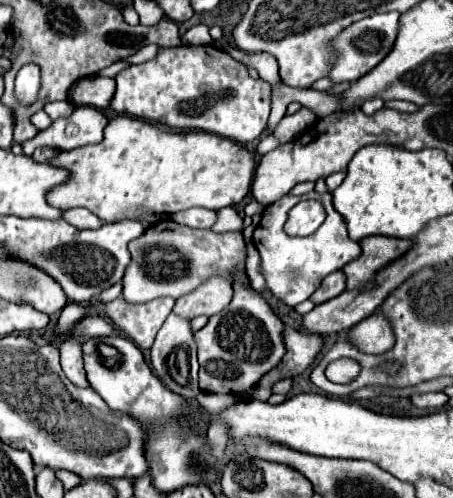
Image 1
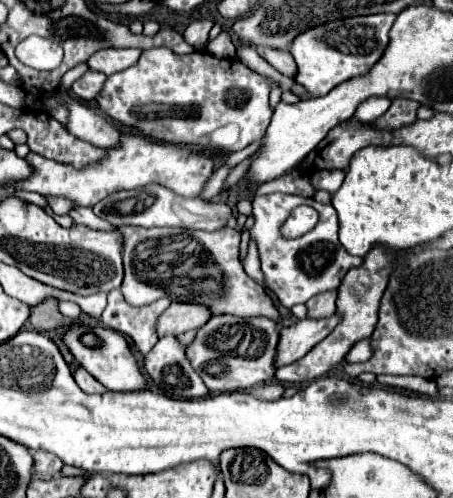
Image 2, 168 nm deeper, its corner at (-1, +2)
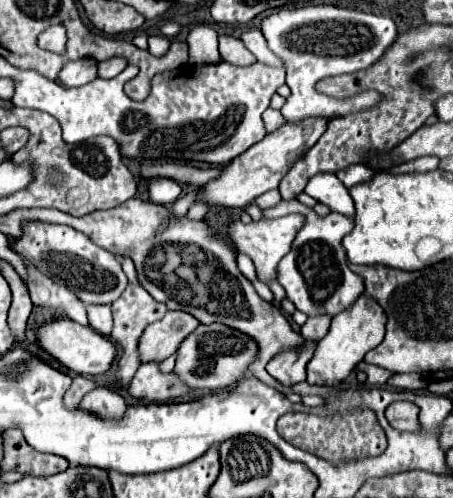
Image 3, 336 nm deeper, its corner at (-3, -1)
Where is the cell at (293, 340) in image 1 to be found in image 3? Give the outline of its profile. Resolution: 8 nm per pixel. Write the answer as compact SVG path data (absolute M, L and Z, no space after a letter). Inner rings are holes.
M361 296L351 308L333 318L327 336L317 342L315 356L307 364L307 382L317 386L337 386L337 382L343 382L369 350L383 342L383 336L385 336L383 308L375 300Z

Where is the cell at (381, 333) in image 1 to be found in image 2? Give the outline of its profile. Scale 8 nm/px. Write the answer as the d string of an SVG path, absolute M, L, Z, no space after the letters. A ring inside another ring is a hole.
M361 339L359 343L353 345L353 351L347 353L347 361L349 363L361 363L367 361L373 355L373 347L371 347L371 339Z

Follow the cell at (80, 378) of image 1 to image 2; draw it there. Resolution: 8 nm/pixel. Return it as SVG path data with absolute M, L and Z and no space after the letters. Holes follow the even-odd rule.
M77 367L75 371L73 371L73 377L75 377L75 383L85 391L85 393L105 393L107 389L95 379L95 377L91 377L85 369L81 369L81 367Z

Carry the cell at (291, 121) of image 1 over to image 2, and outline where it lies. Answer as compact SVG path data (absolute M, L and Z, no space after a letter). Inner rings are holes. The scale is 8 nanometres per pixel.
M255 153L255 155L251 155L249 159L245 159L245 161L241 161L239 165L235 165L235 169L231 171L231 175L229 175L229 179L227 179L227 185L225 185L225 189L229 189L231 185L235 185L235 183L237 183L237 181L239 181L239 179L241 179L241 177L243 177L243 175L247 173L247 169L249 169L249 165L253 163L253 159L255 159L257 155L259 155L259 153Z

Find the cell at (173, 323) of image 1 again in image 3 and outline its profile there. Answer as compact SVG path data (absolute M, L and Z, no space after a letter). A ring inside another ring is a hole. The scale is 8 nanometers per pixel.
M141 364L135 372L127 394L141 402L165 402L169 398L179 398L189 394L191 390L183 380L179 380L173 372L161 374L159 364Z

